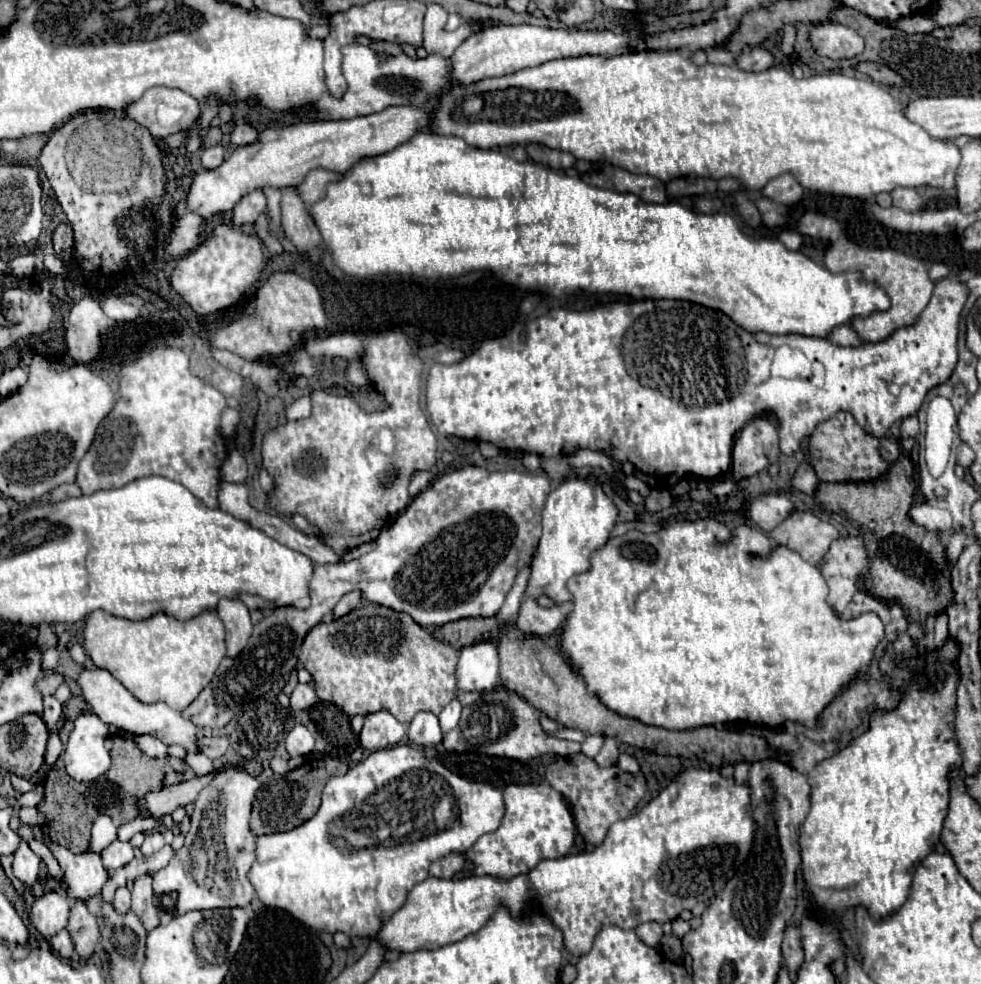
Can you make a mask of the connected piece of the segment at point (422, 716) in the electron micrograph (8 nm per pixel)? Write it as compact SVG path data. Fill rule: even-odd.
M429 711L417 713L409 725L409 739L415 745L425 745L425 747L439 745L443 739L443 731L439 727L437 715L433 715Z

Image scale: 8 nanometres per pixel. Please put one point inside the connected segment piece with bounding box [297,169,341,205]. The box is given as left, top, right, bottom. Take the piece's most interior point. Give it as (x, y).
(312, 189)

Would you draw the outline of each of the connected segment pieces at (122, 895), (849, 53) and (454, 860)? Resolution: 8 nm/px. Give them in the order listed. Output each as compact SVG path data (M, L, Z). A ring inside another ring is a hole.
M119 887L115 891L115 899L113 899L113 907L119 913L127 913L131 909L131 897L129 897L129 889L127 887Z
M817 25L811 31L815 51L829 59L849 59L863 51L863 39L845 25Z
M449 853L449 855L437 859L437 861L431 865L429 875L431 875L431 877L451 879L457 871L461 871L463 865L465 865L465 853Z

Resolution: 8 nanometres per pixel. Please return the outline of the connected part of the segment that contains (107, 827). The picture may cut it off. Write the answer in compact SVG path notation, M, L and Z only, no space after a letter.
M99 815L97 821L93 823L93 833L91 833L91 845L89 851L101 853L107 845L111 845L117 839L117 827L113 825L109 815Z

